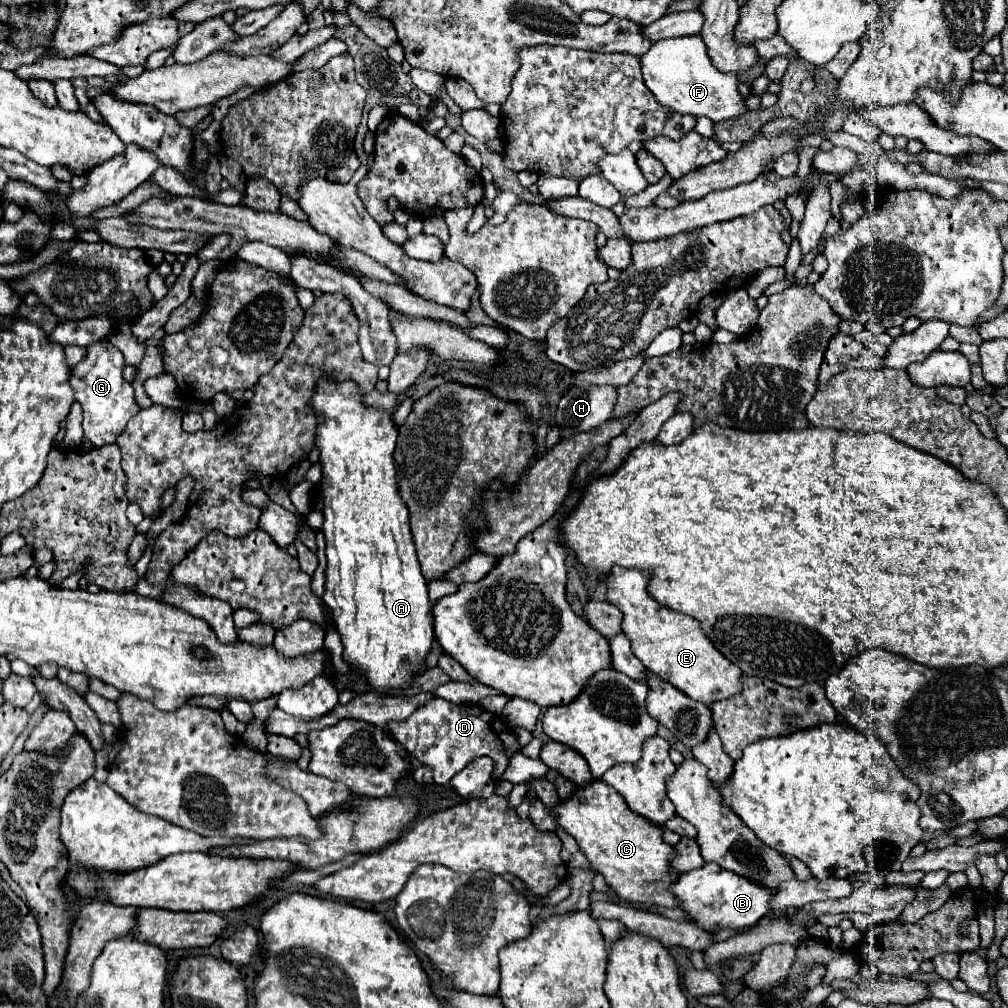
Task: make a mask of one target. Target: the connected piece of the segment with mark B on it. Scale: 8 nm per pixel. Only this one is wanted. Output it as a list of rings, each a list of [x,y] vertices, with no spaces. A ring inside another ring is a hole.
[[[705,863],[701,869],[683,873],[673,885],[673,893],[679,897],[685,913],[689,913],[701,929],[711,931],[713,927],[747,929],[755,925],[771,909],[777,889],[731,873],[717,863]]]

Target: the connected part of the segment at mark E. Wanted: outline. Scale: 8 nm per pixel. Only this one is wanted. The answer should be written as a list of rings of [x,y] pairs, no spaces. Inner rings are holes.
[[[617,567],[605,579],[607,601],[615,603],[623,611],[623,633],[631,641],[633,655],[651,669],[657,677],[671,681],[673,687],[683,691],[693,701],[713,705],[743,691],[743,673],[731,665],[707,639],[699,623],[683,613],[659,607],[659,603],[647,593],[649,575],[637,569]]]

